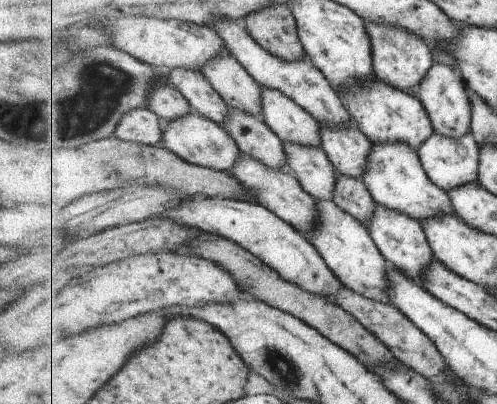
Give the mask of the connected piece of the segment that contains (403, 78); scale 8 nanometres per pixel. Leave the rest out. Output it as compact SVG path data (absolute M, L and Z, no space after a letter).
M364 20L364 22L373 44L373 66L375 66L376 76L393 88L399 88L411 96L417 96L421 82L425 80L425 76L435 63L430 44L409 30L405 32L405 28L389 26L383 22L371 22L371 20Z

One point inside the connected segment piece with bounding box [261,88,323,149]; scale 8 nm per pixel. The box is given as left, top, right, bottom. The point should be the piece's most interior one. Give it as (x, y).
(293, 124)

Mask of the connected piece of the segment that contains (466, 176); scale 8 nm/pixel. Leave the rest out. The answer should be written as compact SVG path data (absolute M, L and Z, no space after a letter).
M471 131L469 134L465 134L461 140L453 140L453 138L447 138L447 136L435 132L429 140L425 140L419 153L429 178L446 191L465 186L465 184L467 186L469 184L475 184L475 186L481 184L481 180L479 180L480 146Z

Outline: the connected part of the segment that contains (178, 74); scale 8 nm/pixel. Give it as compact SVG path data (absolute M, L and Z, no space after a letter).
M175 68L168 72L171 74L170 83L183 93L195 112L221 126L225 124L227 114L232 110L204 74L185 68Z

